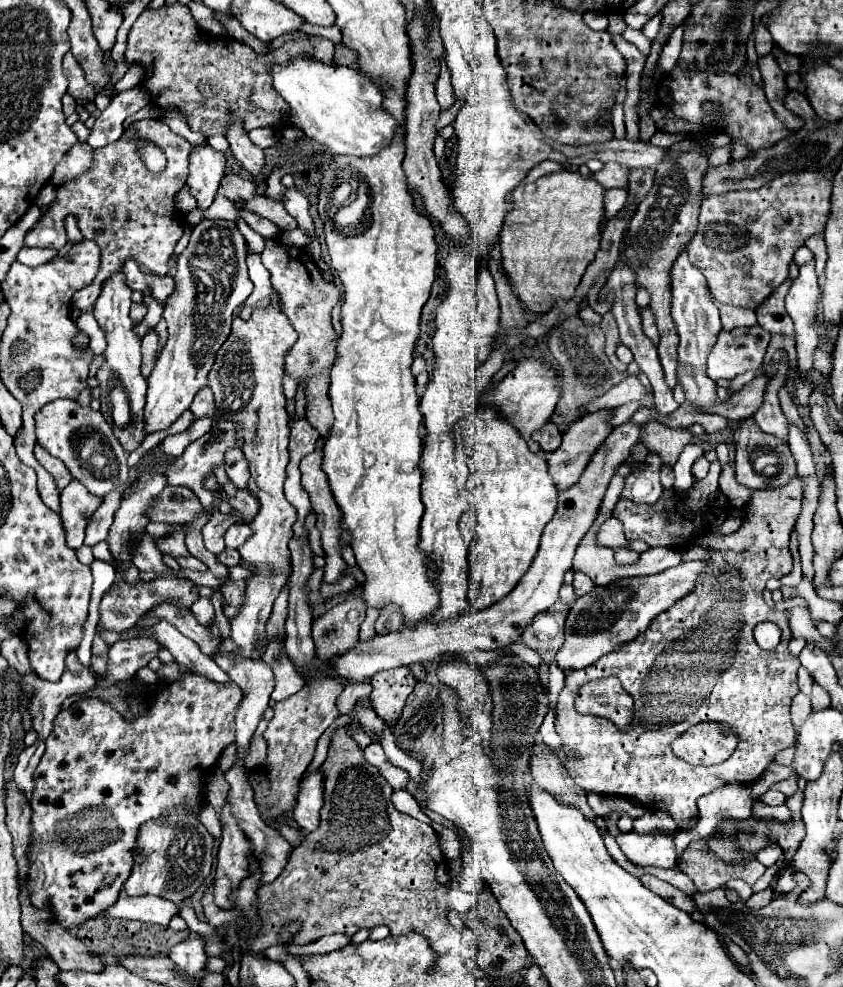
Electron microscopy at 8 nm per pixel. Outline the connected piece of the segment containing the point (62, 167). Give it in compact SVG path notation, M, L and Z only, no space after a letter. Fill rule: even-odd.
M78 141L56 165L54 175L52 175L52 183L54 185L62 185L64 181L76 179L82 173L85 173L92 166L94 150L86 143Z

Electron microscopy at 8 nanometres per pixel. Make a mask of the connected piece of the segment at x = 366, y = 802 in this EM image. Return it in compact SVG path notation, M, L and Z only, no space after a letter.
M338 729L334 733L332 745L328 749L328 757L324 761L322 771L326 773L326 803L322 807L320 827L304 837L300 847L296 847L288 859L288 865L278 875L276 881L262 885L256 891L258 897L258 917L260 931L246 941L242 941L240 933L244 927L240 923L224 925L216 929L216 935L232 949L248 951L252 955L262 955L270 945L278 945L280 929L292 919L302 921L302 929L292 939L292 943L312 943L330 933L344 933L352 937L358 929L386 925L392 935L402 935L408 931L416 931L430 941L430 947L444 955L446 953L446 893L450 877L446 873L446 861L440 851L438 835L426 823L400 813L392 803L392 787L380 775L378 767L370 765L364 759L358 743L346 733L346 729Z

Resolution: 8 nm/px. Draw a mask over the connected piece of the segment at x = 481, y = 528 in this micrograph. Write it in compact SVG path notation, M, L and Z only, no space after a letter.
M478 409L474 417L470 417L468 421L462 421L462 427L456 431L456 447L464 448L464 452L467 455L467 463L469 468L469 476L466 481L466 490L468 491L468 502L470 503L470 511L467 511L462 515L460 519L460 534L464 540L464 543L468 546L468 611L467 612L476 612L482 611L482 609L488 609L492 603L500 601L502 597L506 597L520 581L520 577L528 571L536 551L538 551L538 543L540 543L540 535L546 527L546 523L552 519L554 511L556 511L556 503L558 503L558 489L556 485L552 483L550 475L548 475L548 465L546 465L546 459L544 459L544 453L532 453L526 445L526 441L522 439L522 435L508 423L504 421L496 411L492 409Z

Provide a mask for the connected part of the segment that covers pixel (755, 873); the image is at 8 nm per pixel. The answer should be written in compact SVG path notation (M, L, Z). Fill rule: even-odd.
M698 839L688 845L688 849L680 857L680 871L684 871L696 885L698 891L712 891L724 887L728 879L744 879L748 885L754 885L766 871L762 863L756 859L746 861L744 865L726 865L720 861L710 849L708 839Z

